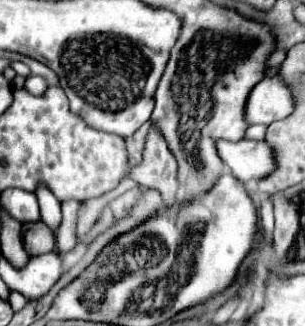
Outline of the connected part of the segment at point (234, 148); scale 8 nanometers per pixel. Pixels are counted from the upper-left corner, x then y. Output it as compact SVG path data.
M218 139L216 151L222 163L242 183L248 183L252 179L262 179L274 171L272 151L264 141L242 139L238 143L230 143L226 139Z

